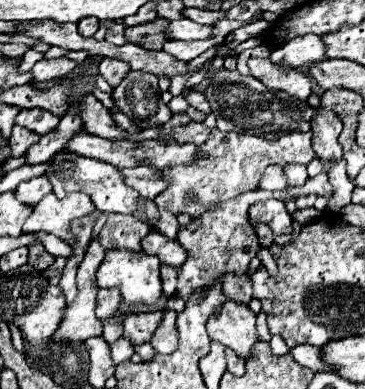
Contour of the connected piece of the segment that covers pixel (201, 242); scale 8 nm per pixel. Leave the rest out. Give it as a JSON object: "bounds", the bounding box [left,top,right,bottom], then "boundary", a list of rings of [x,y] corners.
{"bounds":[176,171,332,301],"boundary":[[[326,171],[318,173],[316,177],[310,177],[302,187],[292,187],[288,191],[256,189],[256,191],[250,191],[250,193],[242,193],[242,195],[230,199],[230,201],[218,203],[216,207],[208,209],[200,217],[192,219],[190,225],[180,227],[178,241],[180,241],[180,245],[186,247],[188,259],[178,269],[176,295],[180,295],[184,301],[188,301],[192,293],[206,291],[210,285],[214,285],[218,279],[222,279],[228,273],[232,273],[232,275],[246,273],[250,259],[260,249],[258,237],[254,235],[254,227],[248,221],[248,209],[258,201],[267,201],[269,199],[280,199],[280,201],[290,201],[292,199],[292,201],[296,201],[300,195],[306,195],[306,193],[314,193],[314,195],[322,195],[322,197],[332,195],[332,185],[328,181]]]}

